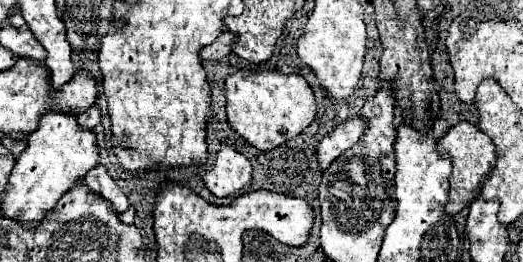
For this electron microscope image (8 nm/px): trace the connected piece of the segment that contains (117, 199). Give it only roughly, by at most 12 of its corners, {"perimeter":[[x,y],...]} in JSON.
{"perimeter":[[103,165],[85,175],[85,185],[109,199],[119,213],[131,207],[127,195]]}

